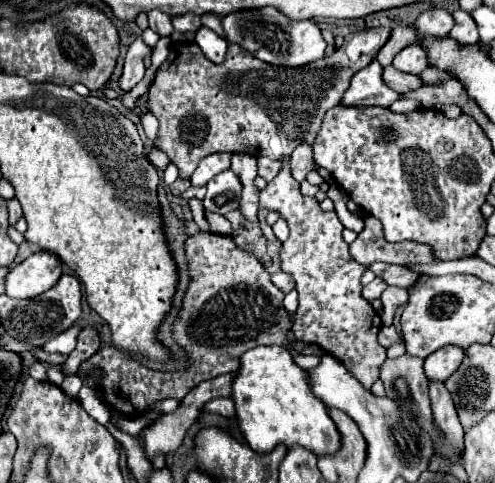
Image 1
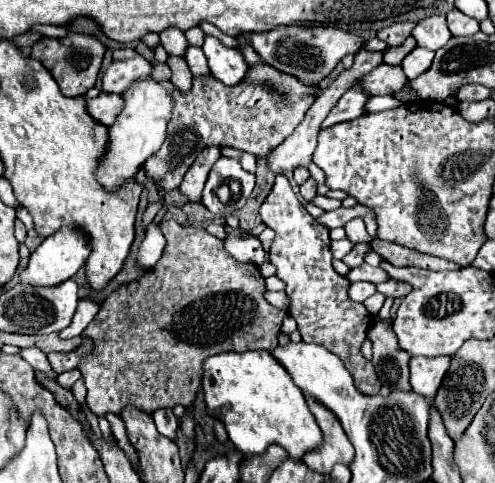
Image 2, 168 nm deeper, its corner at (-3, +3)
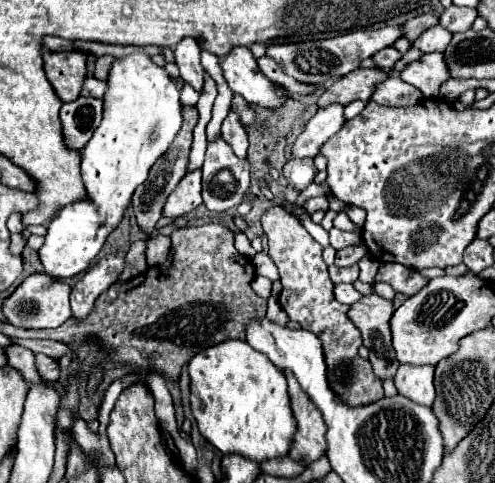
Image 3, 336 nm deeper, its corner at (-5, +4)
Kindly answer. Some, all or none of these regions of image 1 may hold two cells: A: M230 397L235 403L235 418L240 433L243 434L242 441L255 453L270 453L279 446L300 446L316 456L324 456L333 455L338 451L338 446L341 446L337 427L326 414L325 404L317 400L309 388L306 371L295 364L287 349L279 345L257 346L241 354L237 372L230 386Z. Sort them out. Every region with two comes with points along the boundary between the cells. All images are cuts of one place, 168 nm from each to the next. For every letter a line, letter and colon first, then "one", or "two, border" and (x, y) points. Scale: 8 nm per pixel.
A: one

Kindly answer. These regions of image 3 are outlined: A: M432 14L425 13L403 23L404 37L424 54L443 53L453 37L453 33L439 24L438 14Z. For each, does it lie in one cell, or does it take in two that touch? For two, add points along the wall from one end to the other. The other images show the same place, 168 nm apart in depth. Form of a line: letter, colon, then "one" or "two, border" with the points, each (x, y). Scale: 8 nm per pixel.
A: two, border (438, 24), (430, 26), (412, 41)

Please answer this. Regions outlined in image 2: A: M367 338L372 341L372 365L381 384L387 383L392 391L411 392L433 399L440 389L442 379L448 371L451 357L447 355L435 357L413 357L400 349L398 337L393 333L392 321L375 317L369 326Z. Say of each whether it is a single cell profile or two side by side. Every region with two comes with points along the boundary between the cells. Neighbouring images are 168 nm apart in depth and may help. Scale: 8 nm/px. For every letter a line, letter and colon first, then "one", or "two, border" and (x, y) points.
A: two, border (412, 356), (408, 363), (409, 384), (412, 390)

